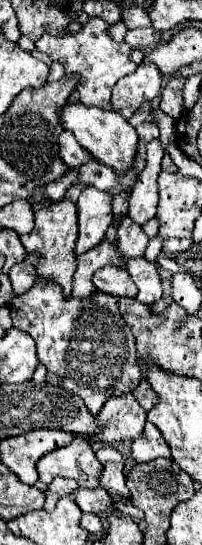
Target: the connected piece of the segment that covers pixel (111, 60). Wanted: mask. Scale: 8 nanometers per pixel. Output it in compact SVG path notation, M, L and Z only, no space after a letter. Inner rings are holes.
M91 18L77 34L67 36L53 36L43 34L35 46L37 50L51 56L51 60L61 60L65 64L65 72L79 72L81 80L77 86L77 92L81 96L81 104L85 106L99 106L103 110L111 110L111 90L113 86L127 74L137 70L137 64L129 60L129 54L133 52L127 44L117 44L107 34L109 24L101 18Z

